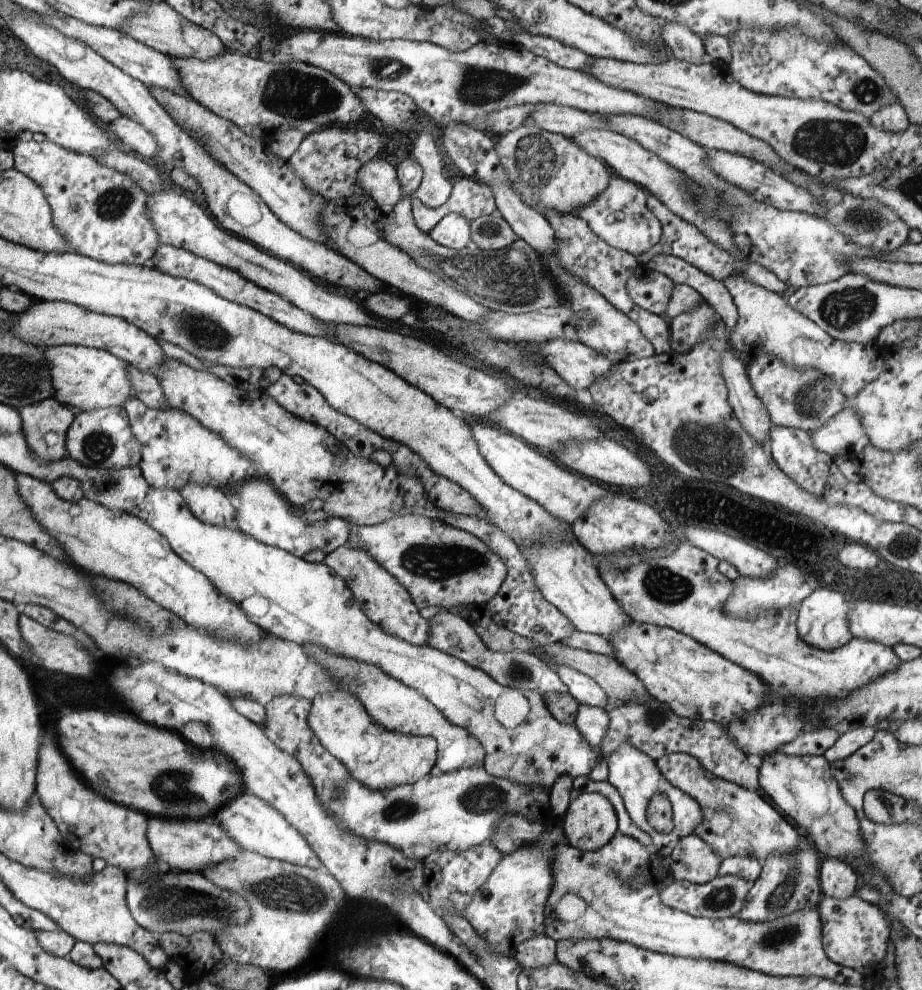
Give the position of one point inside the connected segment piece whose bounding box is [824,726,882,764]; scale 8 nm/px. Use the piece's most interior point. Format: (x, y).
(848, 743)

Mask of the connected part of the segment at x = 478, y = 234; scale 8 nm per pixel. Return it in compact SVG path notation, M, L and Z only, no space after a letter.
M498 210L489 216L471 220L471 234L472 242L484 251L504 250L515 243L514 230Z

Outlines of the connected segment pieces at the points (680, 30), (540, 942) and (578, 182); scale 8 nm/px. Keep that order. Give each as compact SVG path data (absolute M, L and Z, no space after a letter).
M662 23L663 42L675 59L700 65L706 55L703 39L688 26L679 23Z
M540 934L522 942L514 949L514 958L523 969L544 968L556 959L557 942Z
M530 124L501 135L496 142L512 189L536 210L553 209L560 213L577 214L574 210L603 194L610 183L608 170L600 159L592 157L566 136Z

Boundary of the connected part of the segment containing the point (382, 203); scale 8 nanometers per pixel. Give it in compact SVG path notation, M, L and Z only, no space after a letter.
M374 158L365 163L357 173L357 180L366 196L371 197L383 210L395 207L404 198L398 169L386 160Z

